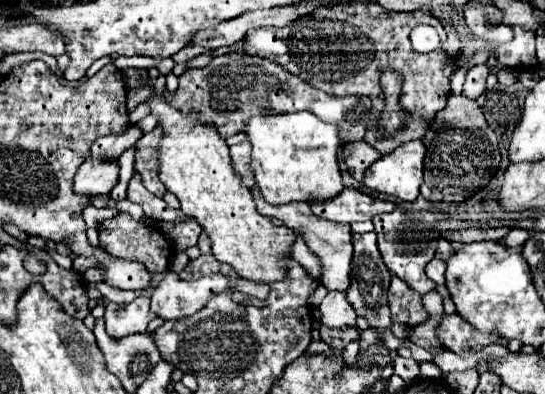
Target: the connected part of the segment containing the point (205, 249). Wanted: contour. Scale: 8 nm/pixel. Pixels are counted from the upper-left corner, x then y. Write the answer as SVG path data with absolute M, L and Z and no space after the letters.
M205 232L199 236L197 246L199 246L199 250L201 250L201 256L199 256L197 260L191 260L191 262L179 272L179 276L181 276L183 280L197 280L199 276L207 276L207 274L221 272L221 274L227 274L227 278L231 278L231 286L237 284L239 276L235 274L235 270L233 270L231 266L225 266L223 262L219 262L219 260L215 260L215 258L211 256L211 240L209 240L209 236L207 236Z

